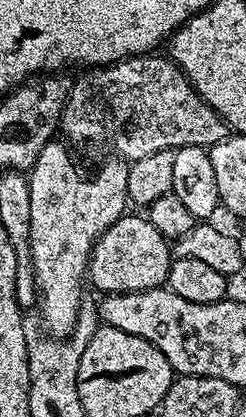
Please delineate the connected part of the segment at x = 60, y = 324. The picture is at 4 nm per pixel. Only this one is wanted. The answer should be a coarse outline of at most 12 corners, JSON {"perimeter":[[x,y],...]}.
{"perimeter":[[63,141],[28,174],[43,329],[74,328],[96,242],[129,209],[129,163],[75,174]]}

